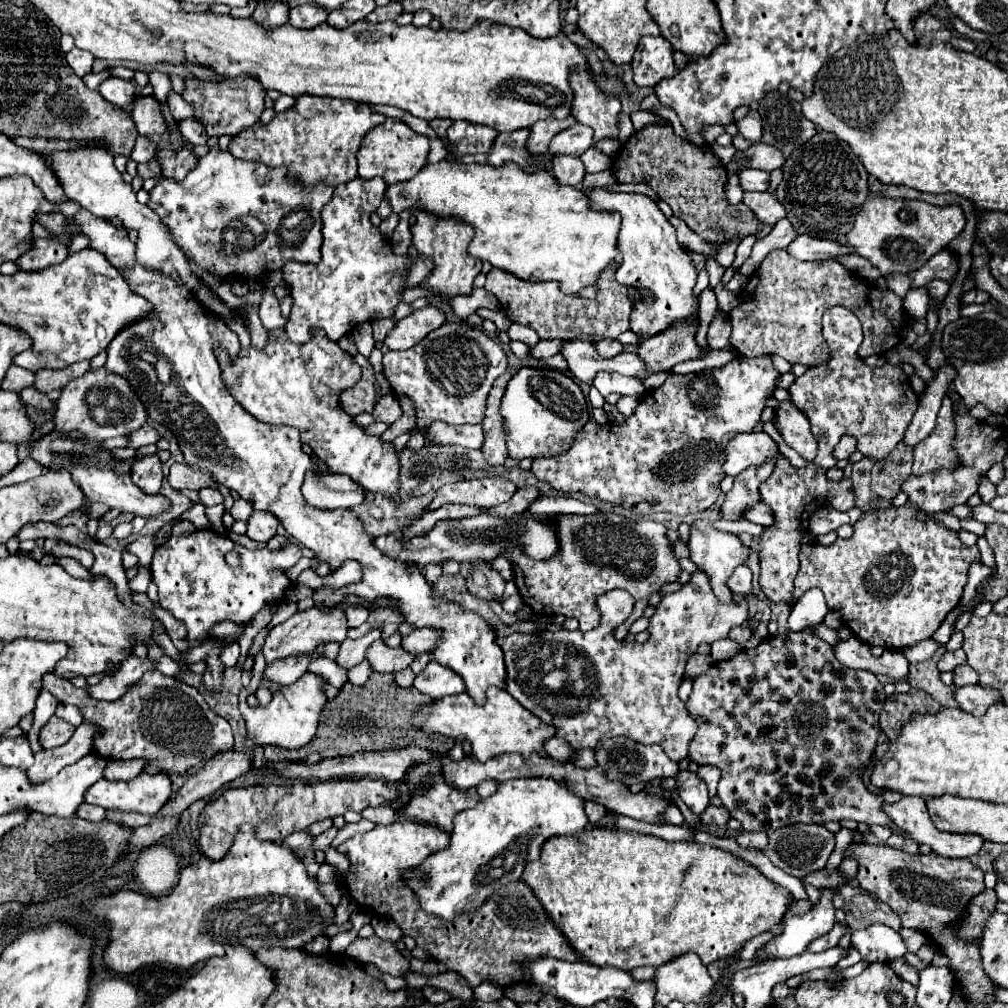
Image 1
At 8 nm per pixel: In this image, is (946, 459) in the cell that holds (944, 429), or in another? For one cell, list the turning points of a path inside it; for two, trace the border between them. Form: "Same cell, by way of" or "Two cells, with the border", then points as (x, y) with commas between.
Same cell, by way of (944, 444)

